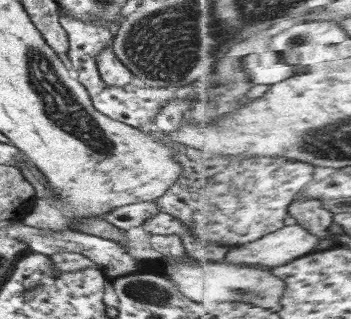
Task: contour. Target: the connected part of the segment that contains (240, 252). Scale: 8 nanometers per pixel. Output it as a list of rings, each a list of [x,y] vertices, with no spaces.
[[[296,222],[280,228],[262,239],[231,248],[225,259],[238,265],[261,264],[271,268],[280,267],[307,254],[305,250],[301,250],[303,234],[305,234],[305,228],[301,228]]]

